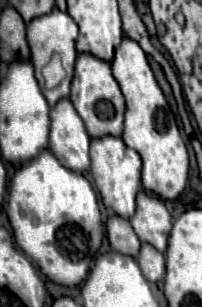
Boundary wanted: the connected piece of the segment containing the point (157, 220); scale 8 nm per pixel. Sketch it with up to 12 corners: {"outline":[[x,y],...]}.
{"outline":[[139,192],[131,226],[141,242],[167,250],[173,222],[159,198]]}

